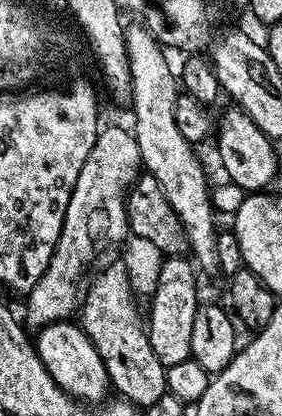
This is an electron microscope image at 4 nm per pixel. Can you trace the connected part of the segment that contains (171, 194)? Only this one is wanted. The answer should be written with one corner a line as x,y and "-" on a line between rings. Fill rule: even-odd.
142,24
132,25
136,26
129,25
125,29
124,39
132,77
130,110
136,113
134,133
143,169
161,186
161,192
169,201
170,208
184,225
188,249
195,265
201,271
219,271
216,247
218,227
212,208
212,190
210,185
208,186
208,178
204,175
204,166
200,163
199,156
192,151
195,150
193,143
188,142
182,132
178,132
178,120
174,120
178,97
177,75
174,70
172,74
172,66
167,58
169,55
162,49
155,36

